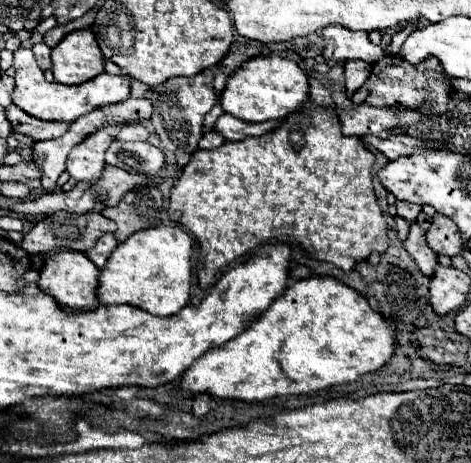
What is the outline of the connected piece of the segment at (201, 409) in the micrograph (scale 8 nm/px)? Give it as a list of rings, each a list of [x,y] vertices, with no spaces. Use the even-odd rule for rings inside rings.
[[[198,394],[195,396],[192,411],[197,418],[203,418],[210,411],[209,398],[210,396],[208,394]]]

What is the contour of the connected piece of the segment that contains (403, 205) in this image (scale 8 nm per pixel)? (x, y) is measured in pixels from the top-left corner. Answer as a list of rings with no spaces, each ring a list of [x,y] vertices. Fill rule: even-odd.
[[[397,200],[397,214],[401,216],[401,218],[405,218],[407,222],[415,222],[415,218],[417,218],[417,214],[421,212],[421,206],[413,206],[411,202],[401,202],[401,200]]]

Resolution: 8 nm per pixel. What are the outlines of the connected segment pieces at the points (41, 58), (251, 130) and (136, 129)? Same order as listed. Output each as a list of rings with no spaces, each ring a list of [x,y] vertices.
[[[39,42],[33,46],[33,54],[37,58],[37,64],[39,68],[45,72],[45,70],[51,70],[51,48],[45,44],[45,42]]]
[[[223,114],[219,116],[217,124],[215,124],[215,132],[223,134],[225,140],[243,140],[247,136],[263,136],[271,130],[275,130],[281,124],[281,120],[267,120],[267,122],[245,122],[241,118],[235,118],[231,114]]]
[[[127,124],[123,128],[119,128],[117,138],[119,140],[147,140],[151,134],[143,124]]]

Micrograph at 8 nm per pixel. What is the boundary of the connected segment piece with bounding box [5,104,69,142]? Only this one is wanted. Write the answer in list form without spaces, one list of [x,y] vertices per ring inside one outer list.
[[[7,106],[5,108],[5,114],[7,114],[7,120],[11,122],[11,128],[13,132],[19,132],[19,134],[25,134],[33,140],[51,140],[51,138],[59,138],[69,124],[65,122],[45,122],[45,120],[37,120],[37,118],[31,118],[29,114],[25,114],[23,110],[19,110],[17,106]]]

